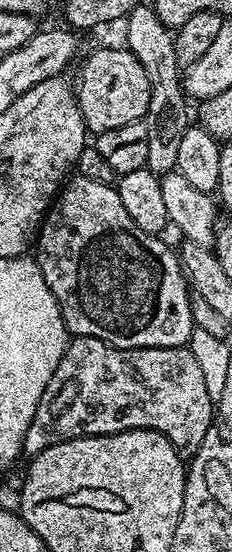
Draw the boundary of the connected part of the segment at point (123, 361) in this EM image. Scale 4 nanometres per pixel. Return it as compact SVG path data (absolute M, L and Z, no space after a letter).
M72 336L67 342L67 350L61 355L61 363L57 363L53 379L49 379L37 403L37 411L23 440L23 453L34 455L50 445L82 436L104 437L126 429L152 429L167 436L179 450L180 457L190 459L201 447L205 431L211 429L211 413L213 417L213 402L205 391L201 368L187 347L114 349L101 339Z

